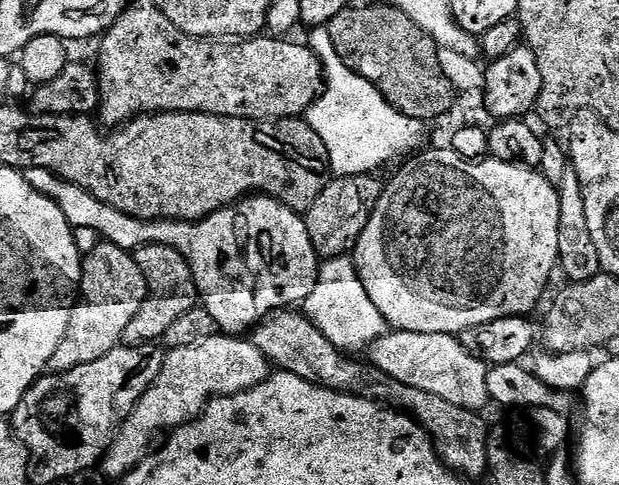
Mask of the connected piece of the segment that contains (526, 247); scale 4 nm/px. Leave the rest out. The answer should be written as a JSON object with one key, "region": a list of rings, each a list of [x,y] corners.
{"region":[[[443,148],[443,150],[430,150],[430,151],[428,151],[428,152],[427,152],[427,154],[426,154],[426,155],[424,155],[424,156],[423,156],[423,158],[418,158],[418,159],[417,159],[417,158],[418,158],[418,157],[415,157],[415,158],[414,158],[414,159],[413,159],[413,160],[410,160],[410,161],[414,161],[414,160],[415,160],[415,162],[410,162],[410,163],[408,163],[408,164],[407,164],[407,166],[406,166],[406,167],[404,167],[404,168],[403,168],[403,170],[402,170],[402,171],[400,171],[400,172],[399,172],[399,174],[398,174],[398,175],[396,175],[396,176],[395,176],[395,178],[394,178],[394,179],[392,179],[392,180],[391,180],[391,182],[389,182],[389,181],[387,181],[387,182],[386,182],[386,183],[385,183],[385,186],[384,186],[384,189],[383,189],[383,191],[382,191],[382,198],[381,198],[381,200],[379,200],[379,201],[378,201],[378,207],[376,207],[376,208],[375,208],[375,210],[374,210],[374,211],[373,211],[373,212],[372,212],[372,216],[371,216],[371,217],[370,217],[370,219],[369,219],[369,220],[368,220],[368,228],[364,228],[364,232],[363,232],[363,233],[362,233],[362,235],[361,235],[361,236],[360,236],[360,240],[359,240],[359,241],[358,241],[358,246],[357,246],[357,247],[356,247],[356,249],[355,249],[355,250],[354,250],[354,252],[353,252],[353,255],[352,255],[352,261],[353,261],[353,263],[354,263],[354,267],[356,267],[356,269],[357,269],[357,270],[358,270],[358,275],[359,275],[359,276],[360,276],[360,280],[361,280],[361,281],[362,281],[362,283],[363,283],[363,284],[364,284],[364,292],[368,292],[368,300],[372,300],[372,304],[374,304],[374,305],[375,305],[375,306],[376,306],[376,308],[378,308],[378,309],[379,309],[379,310],[380,310],[380,316],[384,316],[384,320],[385,320],[385,321],[386,321],[386,324],[387,324],[387,327],[389,327],[389,329],[390,329],[390,330],[391,330],[391,331],[395,331],[395,330],[403,330],[403,331],[404,331],[404,332],[420,332],[420,333],[421,333],[421,334],[452,334],[452,335],[455,335],[455,336],[458,336],[458,335],[461,335],[461,333],[462,333],[462,331],[463,331],[463,330],[467,330],[467,329],[468,329],[468,328],[472,328],[472,327],[473,327],[473,326],[479,326],[479,325],[480,325],[480,324],[488,324],[488,320],[500,320],[500,319],[501,319],[501,318],[509,318],[509,317],[510,317],[510,315],[512,315],[512,314],[520,314],[520,315],[523,315],[523,316],[526,316],[526,315],[529,315],[529,314],[530,314],[530,313],[531,313],[531,312],[530,312],[530,311],[529,311],[529,310],[530,310],[530,309],[532,309],[532,308],[533,308],[533,306],[534,306],[534,305],[536,305],[536,304],[537,304],[537,302],[538,302],[538,301],[540,301],[540,300],[541,300],[541,298],[542,298],[542,293],[544,293],[544,292],[545,292],[545,290],[546,290],[546,285],[548,285],[548,284],[549,284],[549,282],[550,282],[550,277],[552,277],[552,276],[553,276],[553,274],[554,274],[554,270],[555,270],[555,274],[556,274],[556,267],[557,267],[557,266],[558,266],[558,253],[559,253],[559,252],[560,252],[560,200],[559,200],[559,199],[558,199],[558,187],[557,187],[557,186],[553,186],[553,185],[552,185],[552,184],[550,184],[550,183],[549,183],[549,182],[548,182],[548,180],[546,180],[546,179],[545,179],[545,177],[544,177],[544,176],[543,176],[543,174],[541,174],[541,173],[539,173],[539,171],[538,171],[538,170],[537,170],[537,169],[530,169],[530,168],[529,168],[529,167],[528,167],[528,166],[525,166],[525,165],[523,165],[523,164],[519,164],[519,163],[518,163],[518,162],[517,162],[517,161],[515,161],[515,162],[502,162],[502,161],[500,161],[500,159],[496,159],[496,158],[494,158],[494,157],[491,157],[491,156],[487,156],[487,157],[485,157],[485,158],[483,158],[483,159],[481,159],[481,160],[471,160],[471,159],[468,159],[468,158],[462,158],[462,157],[460,157],[460,155],[458,155],[458,154],[457,154],[457,153],[456,153],[456,152],[455,152],[455,151],[454,151],[454,150],[451,150],[451,149],[449,149],[449,148]]]}

